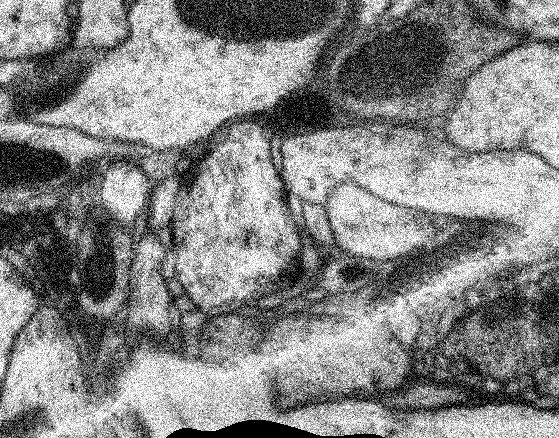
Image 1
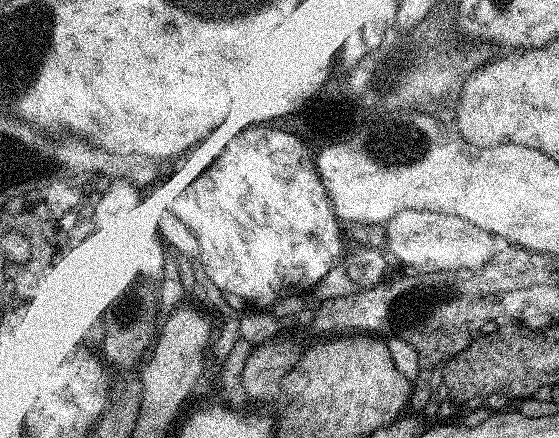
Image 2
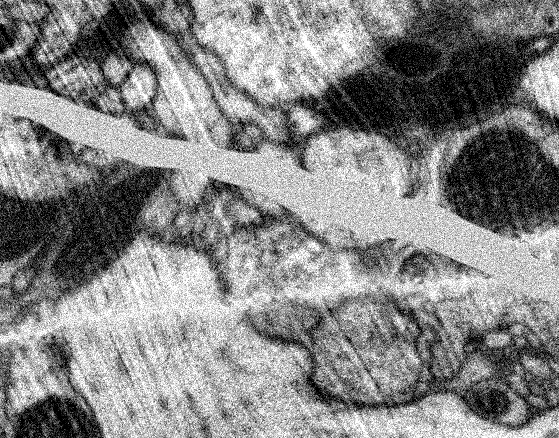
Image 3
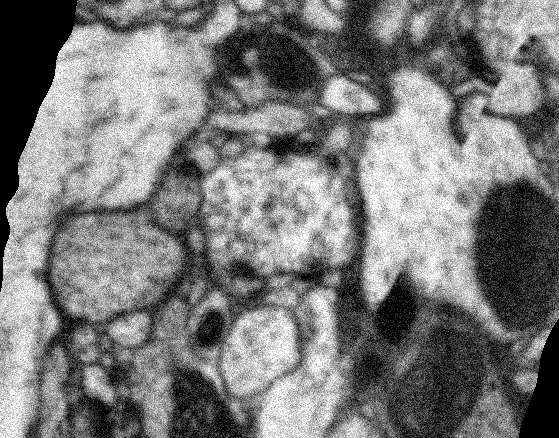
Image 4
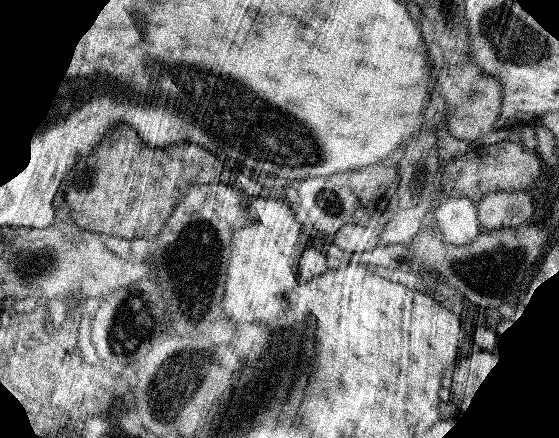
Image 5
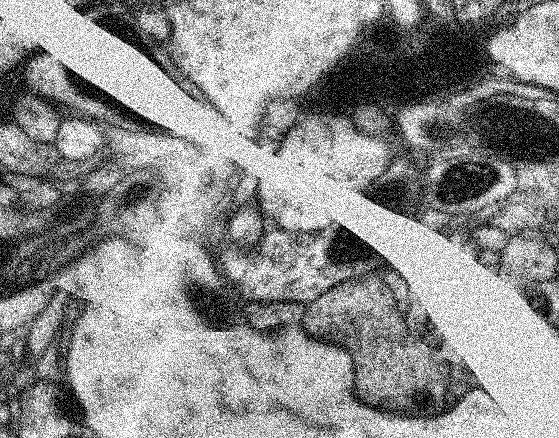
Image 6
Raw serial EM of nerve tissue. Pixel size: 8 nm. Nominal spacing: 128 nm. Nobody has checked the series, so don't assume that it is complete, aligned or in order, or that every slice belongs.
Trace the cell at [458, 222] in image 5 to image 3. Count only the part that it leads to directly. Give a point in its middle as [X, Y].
[141, 86]

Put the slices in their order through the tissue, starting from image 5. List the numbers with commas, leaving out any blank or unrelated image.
5, 6, 3, 4, 1, 2

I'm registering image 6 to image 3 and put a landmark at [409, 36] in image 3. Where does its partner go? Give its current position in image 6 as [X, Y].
[379, 15]

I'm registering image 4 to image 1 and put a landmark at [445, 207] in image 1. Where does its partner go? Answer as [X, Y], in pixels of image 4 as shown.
[253, 425]

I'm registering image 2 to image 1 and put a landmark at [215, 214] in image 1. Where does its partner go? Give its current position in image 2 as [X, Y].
[242, 211]

